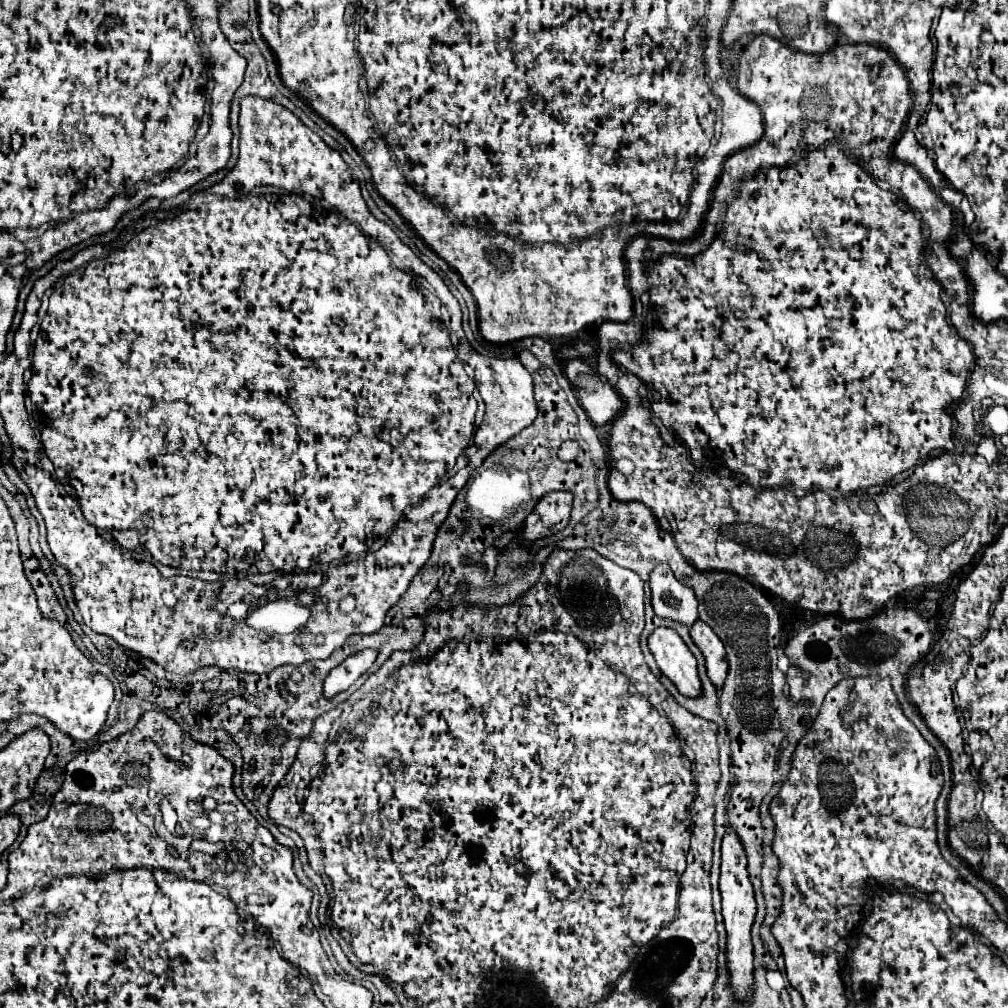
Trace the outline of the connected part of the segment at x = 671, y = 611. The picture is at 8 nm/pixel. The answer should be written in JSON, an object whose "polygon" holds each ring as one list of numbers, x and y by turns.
{"polygon":[[657,565,649,575,651,605,657,617,691,627,697,619,697,597,691,587,675,579,669,565]]}

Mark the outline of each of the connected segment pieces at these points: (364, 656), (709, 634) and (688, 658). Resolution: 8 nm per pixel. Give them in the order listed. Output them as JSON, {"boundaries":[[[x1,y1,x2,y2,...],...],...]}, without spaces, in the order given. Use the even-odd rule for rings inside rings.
{"boundaries":[[[365,649,365,651,359,651,351,657,347,657,341,665,331,669,331,673,327,675,325,685,323,685,323,693,325,693,323,697,331,699,333,695,349,689,365,671,369,671,375,657,377,657,377,651]],[[695,621,695,625,691,627,691,639,695,641,695,645,701,649,705,657,705,667,711,683,717,689,721,689,727,677,727,657,721,639,703,621]],[[665,627,655,629,649,637,649,649,651,649,659,669,663,671,663,675,673,681,673,685,679,689,681,695,685,695,685,697,701,695,701,681,697,677,697,661,695,661,693,653,687,649,687,645,683,643,683,639,675,631,665,629]]]}

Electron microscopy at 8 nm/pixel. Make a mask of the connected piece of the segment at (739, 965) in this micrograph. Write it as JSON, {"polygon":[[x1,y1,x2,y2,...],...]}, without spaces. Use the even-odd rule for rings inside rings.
{"polygon":[[727,825,727,831,721,841,721,877,719,891,723,897,723,919,727,929,727,969,731,973,731,987,737,997,745,999,751,993,753,983,753,941,751,941,751,925,755,919,755,897,753,885,747,873,747,853,739,839,739,835]]}

